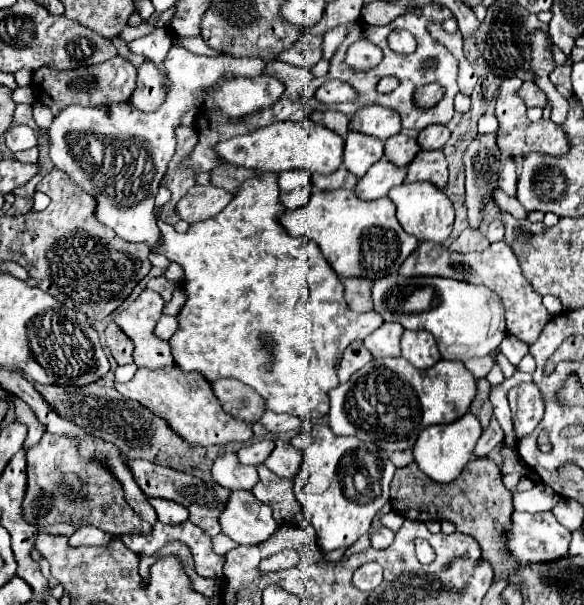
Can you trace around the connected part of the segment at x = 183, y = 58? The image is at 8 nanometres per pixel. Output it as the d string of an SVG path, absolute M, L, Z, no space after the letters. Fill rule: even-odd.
M171 47L171 51L165 57L165 67L167 73L171 77L173 83L173 91L167 95L165 103L153 111L153 113L143 113L133 109L129 103L121 103L121 105L107 105L107 107L81 107L81 105L69 105L65 107L51 123L49 129L45 129L45 135L49 137L49 157L53 161L53 165L57 169L61 169L63 173L69 175L69 179L81 187L87 195L91 195L97 205L95 205L95 217L111 227L115 233L119 233L121 239L125 241L133 241L133 243L149 243L151 247L157 243L159 239L159 227L157 227L157 219L153 213L155 207L155 197L159 191L159 181L167 169L167 163L171 161L173 153L175 153L175 135L173 129L179 125L179 117L183 111L193 107L193 91L199 87L209 87L213 85L219 77L227 75L227 73L235 73L235 75L245 75L245 77L253 77L253 75L261 75L263 69L267 67L269 61L261 59L261 57L231 57L231 55L217 55L217 57L199 57L189 53L183 47ZM89 135L95 135L101 143L103 143L103 159L97 157L97 153L93 155L89 149Z

